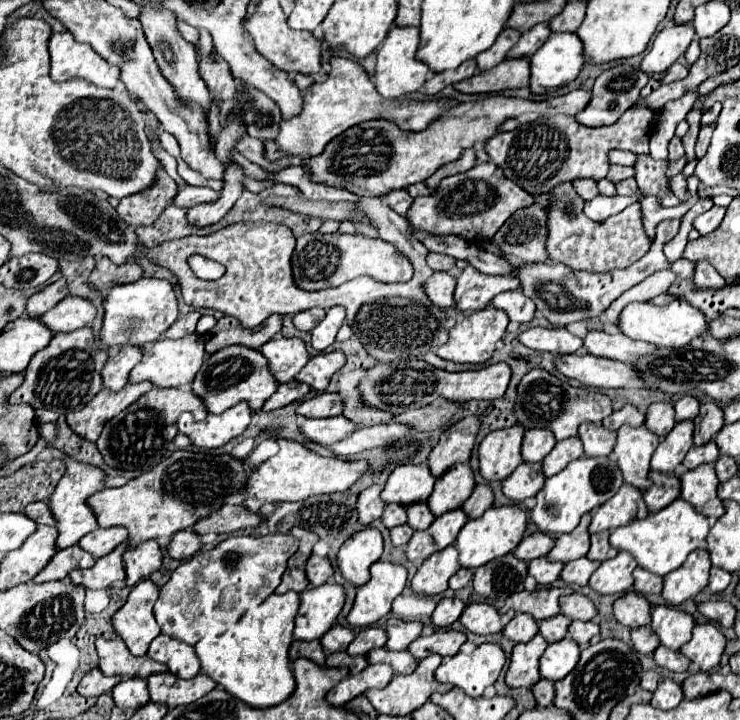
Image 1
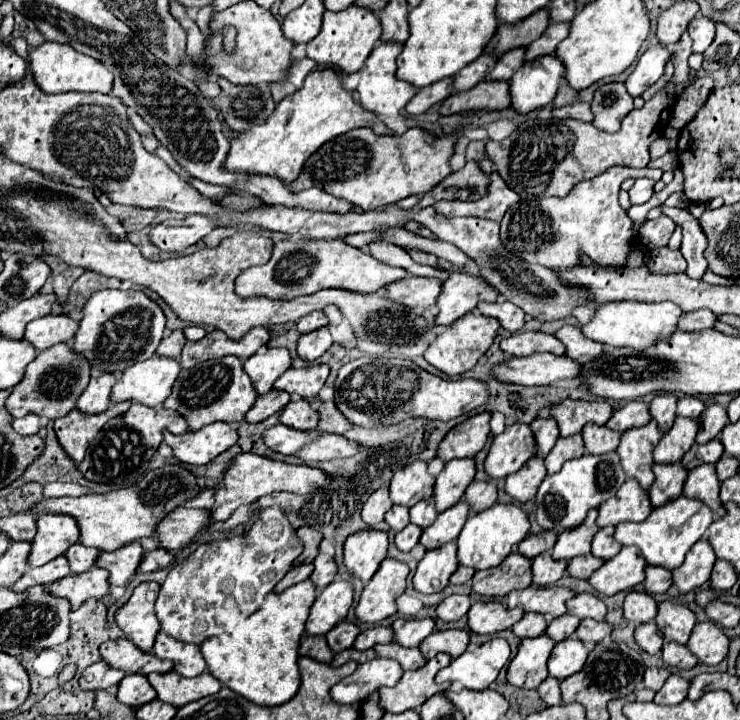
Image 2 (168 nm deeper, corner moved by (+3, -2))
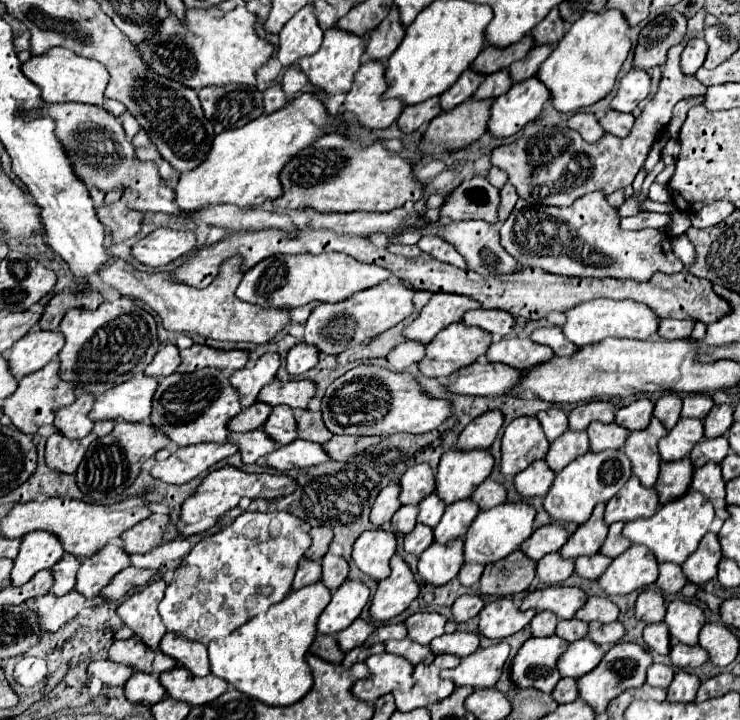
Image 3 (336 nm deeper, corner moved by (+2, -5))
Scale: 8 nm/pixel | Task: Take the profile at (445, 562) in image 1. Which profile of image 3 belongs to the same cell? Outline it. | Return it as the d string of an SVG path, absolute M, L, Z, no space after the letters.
M456 538L448 544L434 542L426 548L426 552L418 560L418 574L428 584L446 584L448 580L456 578L458 570L464 564L462 556L464 540Z

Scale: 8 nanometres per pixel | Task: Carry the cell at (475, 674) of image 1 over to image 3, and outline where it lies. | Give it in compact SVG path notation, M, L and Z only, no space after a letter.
M508 642L476 650L474 654L462 658L462 662L456 668L440 672L440 676L452 680L456 686L472 686L472 688L494 686L502 674L502 666L508 658L508 652L510 652Z

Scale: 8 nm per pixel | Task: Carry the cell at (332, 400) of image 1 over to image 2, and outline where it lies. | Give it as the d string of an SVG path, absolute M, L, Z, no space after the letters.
M291 399L279 415L279 423L299 431L315 429L317 421L319 421L319 413L315 413L315 409L303 399Z

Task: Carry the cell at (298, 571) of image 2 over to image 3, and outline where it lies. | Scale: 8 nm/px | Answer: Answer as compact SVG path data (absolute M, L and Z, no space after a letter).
M300 560L298 570L296 570L296 576L294 576L294 582L292 582L292 590L300 590L302 586L308 586L308 584L318 582L320 580L320 574L322 574L322 568L320 568L318 562Z

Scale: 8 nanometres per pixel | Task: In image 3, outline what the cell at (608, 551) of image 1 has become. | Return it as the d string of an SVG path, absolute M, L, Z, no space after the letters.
M616 522L610 526L610 532L608 532L608 536L600 548L600 554L608 556L608 558L618 558L624 550L628 550L630 542L622 536L622 526L624 526L622 522Z

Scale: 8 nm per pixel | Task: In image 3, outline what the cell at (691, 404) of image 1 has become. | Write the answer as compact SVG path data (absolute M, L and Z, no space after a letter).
M692 394L684 398L684 406L682 406L682 416L684 418L704 418L710 410L712 410L714 402L706 396L706 394Z

